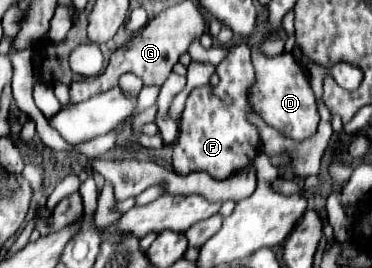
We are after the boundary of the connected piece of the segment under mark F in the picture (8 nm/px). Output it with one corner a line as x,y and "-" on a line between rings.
243,42
241,48
237,48
237,62
223,60
223,66
227,68
221,68
221,80
217,86
207,84
193,88
187,96
179,122
179,144
173,152
173,168
179,174
207,172
213,178
227,178
235,170
251,166
259,154
259,130
247,120
249,114
255,112
249,100
249,86
255,82
249,46

